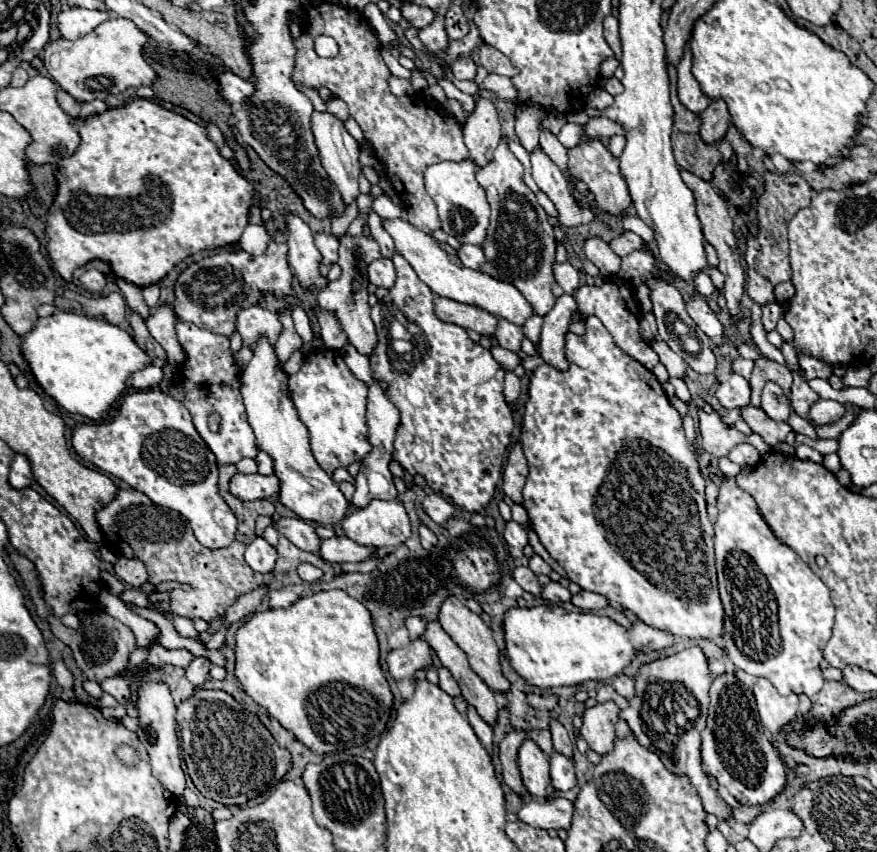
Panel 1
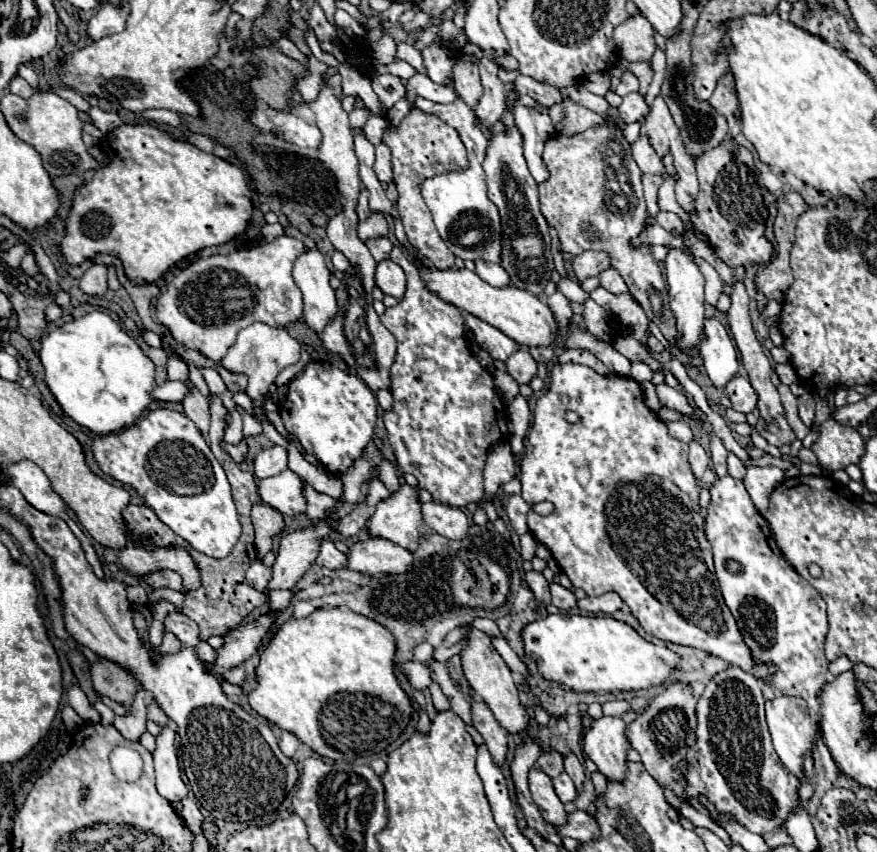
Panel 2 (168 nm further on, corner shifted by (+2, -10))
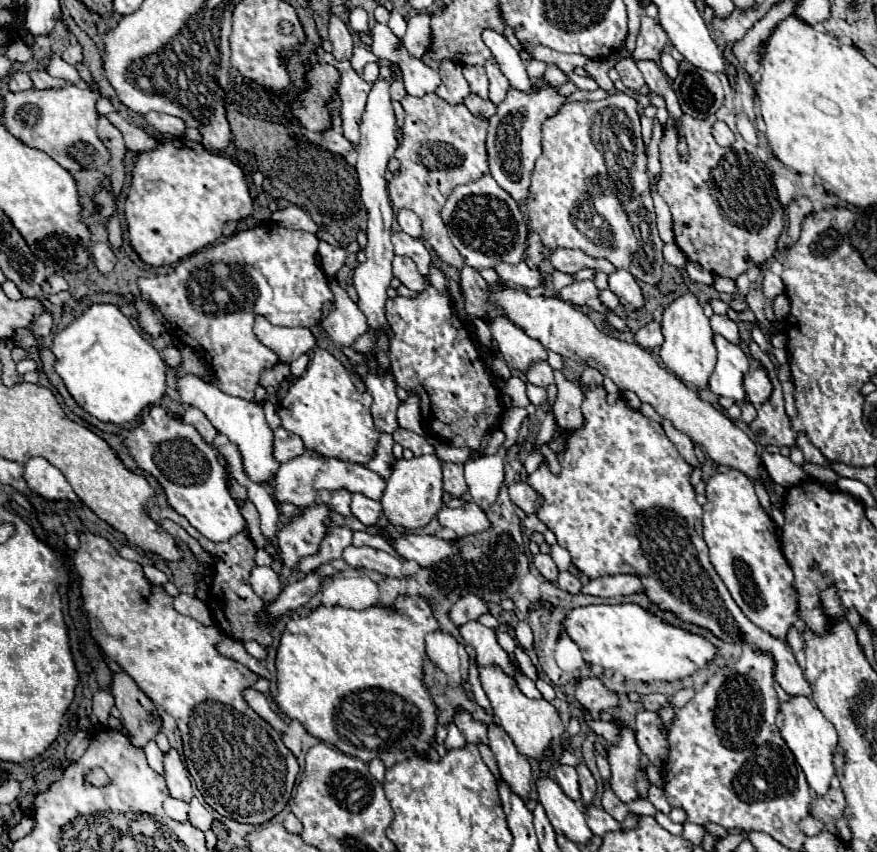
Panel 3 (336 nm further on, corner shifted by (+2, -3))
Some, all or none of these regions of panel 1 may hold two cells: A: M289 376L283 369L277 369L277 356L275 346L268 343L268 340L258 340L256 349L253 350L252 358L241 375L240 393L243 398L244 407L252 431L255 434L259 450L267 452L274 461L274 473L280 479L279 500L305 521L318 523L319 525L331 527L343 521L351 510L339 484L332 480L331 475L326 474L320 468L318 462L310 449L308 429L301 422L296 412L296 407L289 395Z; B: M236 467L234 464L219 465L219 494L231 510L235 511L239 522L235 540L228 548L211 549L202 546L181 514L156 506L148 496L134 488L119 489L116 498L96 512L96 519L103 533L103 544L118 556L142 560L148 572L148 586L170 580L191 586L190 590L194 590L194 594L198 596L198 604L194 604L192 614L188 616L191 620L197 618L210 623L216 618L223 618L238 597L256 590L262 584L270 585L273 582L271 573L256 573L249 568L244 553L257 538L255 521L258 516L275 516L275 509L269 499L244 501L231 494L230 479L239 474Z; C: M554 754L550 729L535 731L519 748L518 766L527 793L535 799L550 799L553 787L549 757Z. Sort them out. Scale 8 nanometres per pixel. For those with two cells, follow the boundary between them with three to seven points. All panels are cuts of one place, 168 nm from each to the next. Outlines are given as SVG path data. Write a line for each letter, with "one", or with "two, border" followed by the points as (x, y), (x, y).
A: one
B: one
C: two, border (532, 736), (533, 742), (547, 758)

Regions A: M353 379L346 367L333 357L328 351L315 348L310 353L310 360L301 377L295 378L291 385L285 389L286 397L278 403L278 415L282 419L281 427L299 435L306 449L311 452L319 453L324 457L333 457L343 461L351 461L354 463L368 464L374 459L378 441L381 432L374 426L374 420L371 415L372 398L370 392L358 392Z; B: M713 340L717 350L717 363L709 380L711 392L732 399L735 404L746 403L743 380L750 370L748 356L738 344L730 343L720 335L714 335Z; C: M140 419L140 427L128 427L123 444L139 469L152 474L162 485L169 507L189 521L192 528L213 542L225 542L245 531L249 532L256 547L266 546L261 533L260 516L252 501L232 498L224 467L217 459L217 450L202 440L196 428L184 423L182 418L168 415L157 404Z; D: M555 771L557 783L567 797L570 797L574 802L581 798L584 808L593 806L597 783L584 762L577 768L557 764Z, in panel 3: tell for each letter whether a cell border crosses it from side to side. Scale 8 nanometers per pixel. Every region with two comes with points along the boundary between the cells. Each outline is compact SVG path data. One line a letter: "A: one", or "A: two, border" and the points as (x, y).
A: one
B: one
C: two, border (239, 503), (238, 509), (246, 523), (247, 530)
D: two, border (577, 768), (578, 783), (581, 797)

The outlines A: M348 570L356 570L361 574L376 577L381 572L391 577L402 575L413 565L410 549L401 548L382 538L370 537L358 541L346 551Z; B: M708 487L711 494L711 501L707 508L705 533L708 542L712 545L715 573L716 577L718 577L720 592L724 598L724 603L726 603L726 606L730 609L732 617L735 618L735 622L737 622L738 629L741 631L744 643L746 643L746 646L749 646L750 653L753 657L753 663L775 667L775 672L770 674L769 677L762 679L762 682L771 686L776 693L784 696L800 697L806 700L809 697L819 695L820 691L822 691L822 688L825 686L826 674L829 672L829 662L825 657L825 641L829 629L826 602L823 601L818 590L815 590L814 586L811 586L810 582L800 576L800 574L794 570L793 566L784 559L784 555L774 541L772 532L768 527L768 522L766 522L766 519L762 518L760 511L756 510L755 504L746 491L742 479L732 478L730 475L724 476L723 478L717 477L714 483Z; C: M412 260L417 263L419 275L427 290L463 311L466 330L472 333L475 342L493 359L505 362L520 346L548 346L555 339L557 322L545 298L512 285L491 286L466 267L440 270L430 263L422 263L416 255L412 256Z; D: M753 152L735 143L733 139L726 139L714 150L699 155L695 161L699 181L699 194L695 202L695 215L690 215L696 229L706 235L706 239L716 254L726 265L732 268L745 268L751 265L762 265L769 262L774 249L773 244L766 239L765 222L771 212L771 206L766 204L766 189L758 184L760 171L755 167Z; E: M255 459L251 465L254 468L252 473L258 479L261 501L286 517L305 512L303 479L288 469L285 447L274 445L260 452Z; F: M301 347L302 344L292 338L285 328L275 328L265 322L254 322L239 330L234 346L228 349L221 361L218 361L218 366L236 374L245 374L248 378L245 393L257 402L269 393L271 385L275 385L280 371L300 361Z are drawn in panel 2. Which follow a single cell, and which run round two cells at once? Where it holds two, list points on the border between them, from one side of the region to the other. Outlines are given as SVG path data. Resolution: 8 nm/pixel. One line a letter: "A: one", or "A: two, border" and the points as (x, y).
A: one
B: one
C: two, border (463, 313), (471, 313), (497, 327), (511, 337), (519, 346)
D: one
E: two, border (287, 469), (272, 475), (258, 480)
F: one

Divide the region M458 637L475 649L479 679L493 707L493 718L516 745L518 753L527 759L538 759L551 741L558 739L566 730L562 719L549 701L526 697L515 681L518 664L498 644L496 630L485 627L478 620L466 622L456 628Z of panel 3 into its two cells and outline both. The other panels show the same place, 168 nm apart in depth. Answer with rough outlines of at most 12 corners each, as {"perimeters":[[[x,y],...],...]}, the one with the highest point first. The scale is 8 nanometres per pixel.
{"perimeters":[[[478,620],[456,628],[475,649],[477,667],[511,678],[518,664],[498,644],[496,630]],[[479,668],[493,718],[527,759],[566,730],[549,701]]]}

